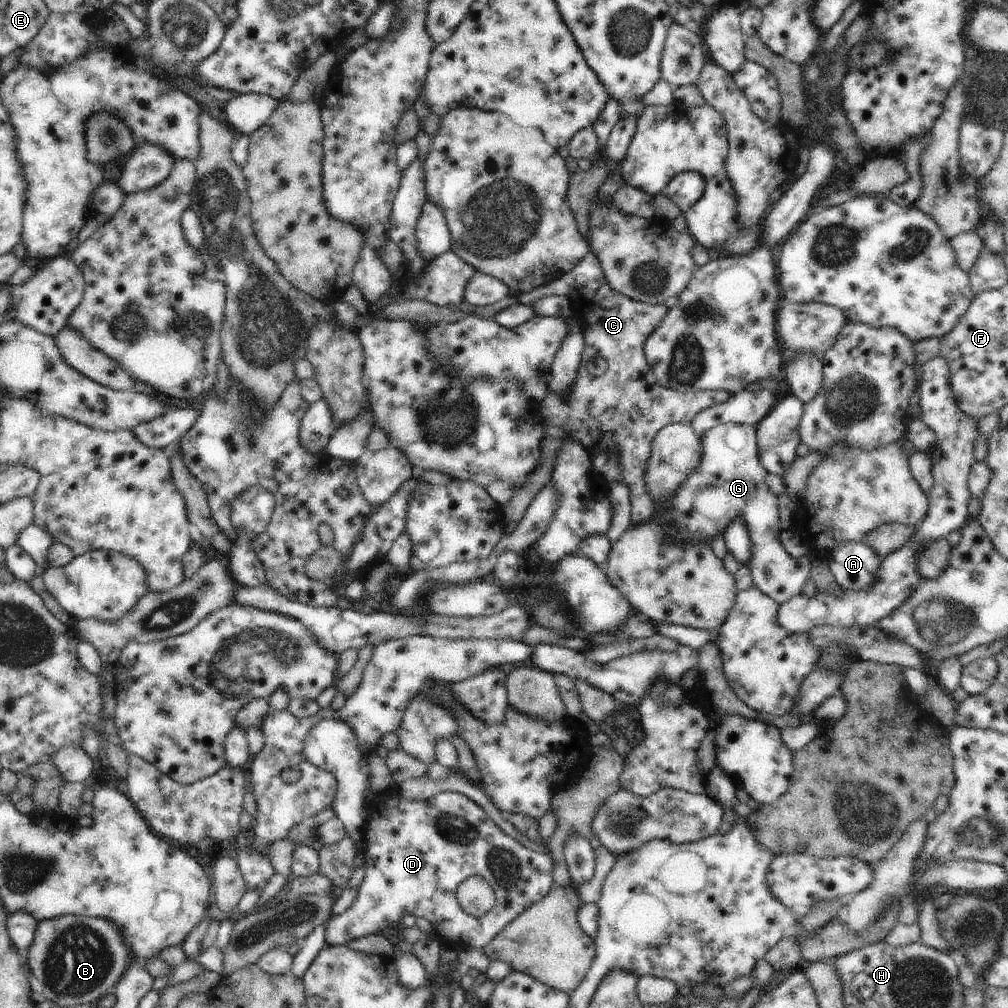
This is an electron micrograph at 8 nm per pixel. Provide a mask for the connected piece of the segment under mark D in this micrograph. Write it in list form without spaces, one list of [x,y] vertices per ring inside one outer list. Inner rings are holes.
[[[444,791],[428,800],[409,800],[401,795],[399,800],[390,802],[384,811],[382,811],[382,808],[374,808],[370,817],[372,822],[368,824],[367,832],[364,834],[365,852],[363,856],[363,866],[366,868],[366,874],[352,906],[350,906],[348,910],[345,910],[340,916],[334,917],[328,923],[325,932],[325,941],[328,945],[347,946],[351,940],[361,939],[362,936],[377,935],[378,932],[382,932],[382,930],[386,930],[386,928],[390,928],[390,926],[394,926],[401,922],[406,915],[414,915],[418,918],[424,917],[430,922],[432,927],[436,926],[438,934],[444,936],[444,940],[448,942],[449,946],[456,947],[459,950],[464,948],[482,950],[494,936],[503,928],[506,928],[506,926],[508,926],[508,924],[510,924],[519,914],[522,914],[522,912],[528,910],[537,902],[540,902],[553,887],[554,861],[548,853],[548,850],[546,848],[536,848],[532,845],[527,847],[516,839],[513,839],[511,836],[508,836],[505,832],[500,830],[500,827],[486,814],[486,812],[484,812],[483,808],[480,808],[476,802],[470,800],[470,798],[464,796],[462,793]],[[472,875],[481,876],[485,881],[491,884],[491,887],[495,890],[497,899],[497,905],[486,912],[484,916],[481,916],[480,919],[465,913],[457,899],[457,888],[459,887],[459,884]]]

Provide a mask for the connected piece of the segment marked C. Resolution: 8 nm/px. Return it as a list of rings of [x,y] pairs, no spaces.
[[[586,253],[586,256],[564,276],[548,284],[539,286],[530,292],[516,295],[518,303],[531,305],[541,298],[560,295],[566,297],[575,307],[575,315],[580,318],[583,325],[583,337],[585,342],[582,360],[578,367],[578,378],[574,380],[569,393],[557,393],[548,391],[540,401],[539,414],[542,422],[548,427],[560,427],[568,436],[579,442],[586,452],[590,453],[593,470],[602,474],[610,484],[616,481],[624,481],[629,486],[631,494],[631,519],[632,526],[646,523],[653,514],[653,498],[646,486],[646,473],[654,437],[668,425],[676,423],[690,424],[694,417],[707,408],[722,404],[730,398],[728,391],[688,391],[680,392],[663,387],[654,376],[648,366],[645,357],[644,345],[646,339],[654,332],[654,329],[664,320],[666,313],[676,304],[677,298],[669,299],[661,305],[639,303],[627,296],[618,294],[609,287],[600,263],[596,256]]]

